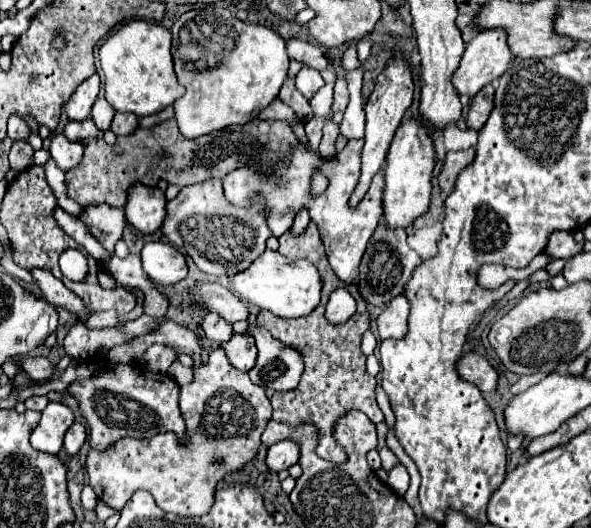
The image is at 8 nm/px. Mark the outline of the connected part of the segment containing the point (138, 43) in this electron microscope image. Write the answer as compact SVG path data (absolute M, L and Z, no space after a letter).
M125 23L101 45L99 59L105 73L105 99L111 103L111 107L115 107L115 111L129 111L137 117L147 117L163 111L183 95L183 87L173 73L171 33L157 23Z

